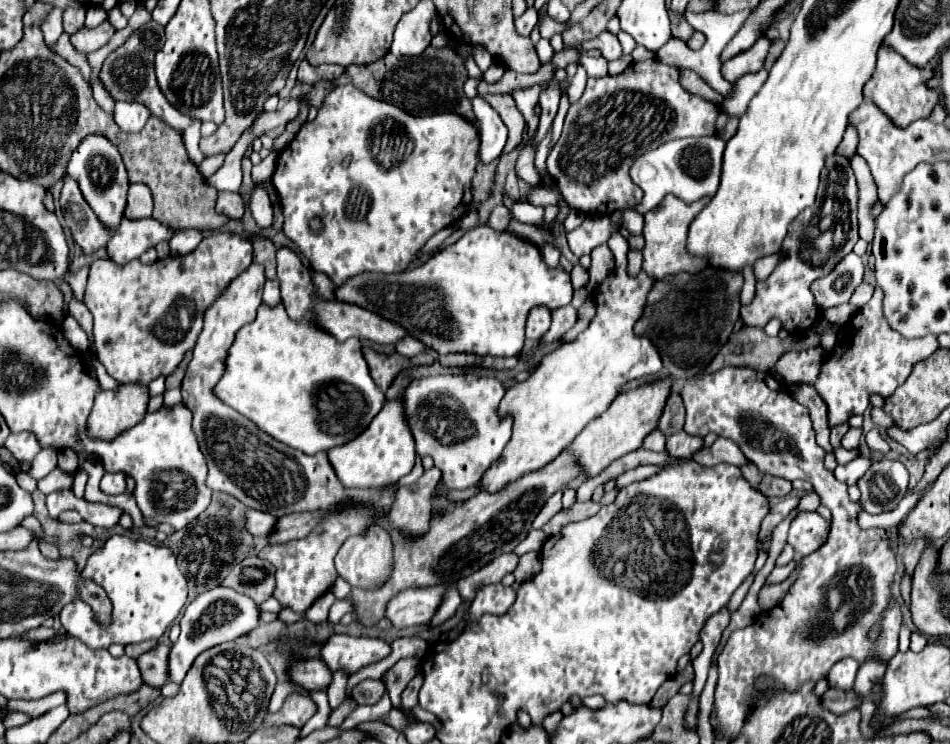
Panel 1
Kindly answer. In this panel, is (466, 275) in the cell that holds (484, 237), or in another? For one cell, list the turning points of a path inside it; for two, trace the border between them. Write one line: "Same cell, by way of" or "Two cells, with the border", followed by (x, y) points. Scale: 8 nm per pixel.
Same cell, by way of (469, 275)

